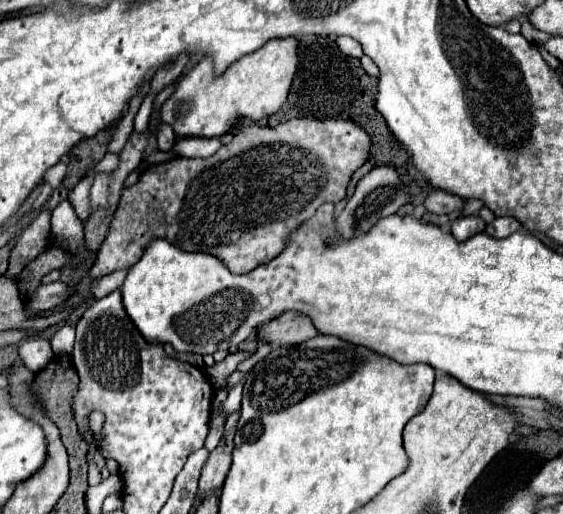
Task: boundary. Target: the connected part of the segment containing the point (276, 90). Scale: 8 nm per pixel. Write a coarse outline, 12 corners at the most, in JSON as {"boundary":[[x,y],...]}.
{"boundary":[[296,37],[268,41],[220,77],[202,57],[162,105],[178,137],[220,137],[276,113]]}

